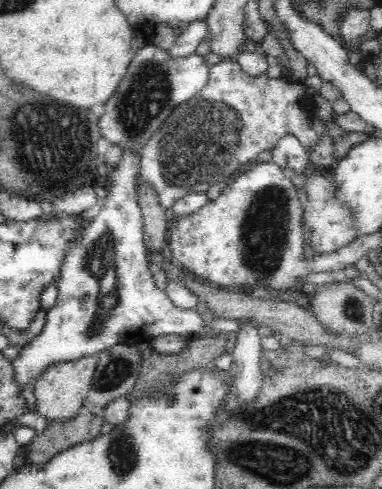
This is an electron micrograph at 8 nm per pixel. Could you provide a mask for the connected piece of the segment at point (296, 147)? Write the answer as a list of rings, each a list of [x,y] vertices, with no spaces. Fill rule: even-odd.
[[[286,134],[272,150],[271,162],[278,164],[283,172],[288,169],[288,173],[294,171],[302,174],[309,166],[309,151],[294,136]]]

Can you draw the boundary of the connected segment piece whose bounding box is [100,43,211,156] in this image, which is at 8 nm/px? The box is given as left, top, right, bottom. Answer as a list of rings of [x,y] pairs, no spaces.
[[[152,43],[143,46],[132,58],[126,76],[122,78],[122,86],[118,86],[116,94],[104,104],[100,134],[122,150],[135,148],[141,156],[144,144],[162,126],[162,118],[166,118],[166,114],[170,114],[179,103],[186,102],[202,90],[208,82],[210,67],[204,57],[196,53],[176,58]]]

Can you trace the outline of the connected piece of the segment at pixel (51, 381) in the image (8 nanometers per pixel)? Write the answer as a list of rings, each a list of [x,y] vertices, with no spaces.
[[[87,355],[84,358],[55,361],[44,367],[34,384],[37,413],[48,422],[73,422],[75,416],[82,412],[84,399],[92,386],[96,365],[96,355]]]

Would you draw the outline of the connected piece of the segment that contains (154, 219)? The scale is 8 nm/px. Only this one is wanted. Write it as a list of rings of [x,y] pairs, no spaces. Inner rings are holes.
[[[139,180],[138,207],[142,210],[144,222],[144,243],[147,250],[158,253],[167,248],[166,231],[170,221],[170,210],[162,208],[158,198],[158,192]]]

